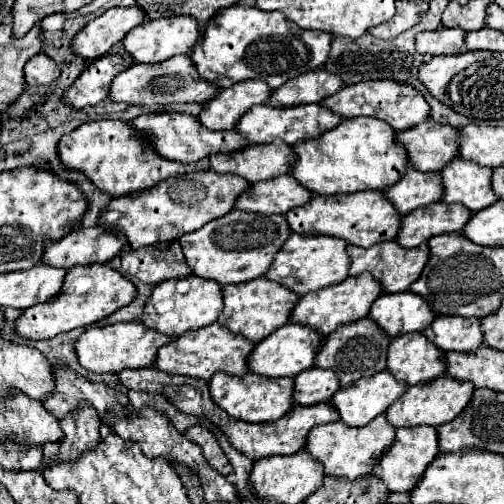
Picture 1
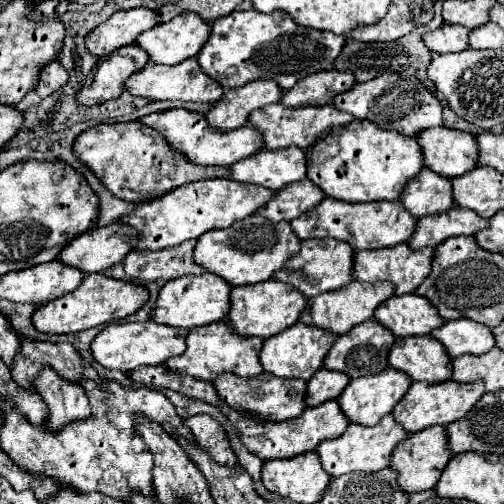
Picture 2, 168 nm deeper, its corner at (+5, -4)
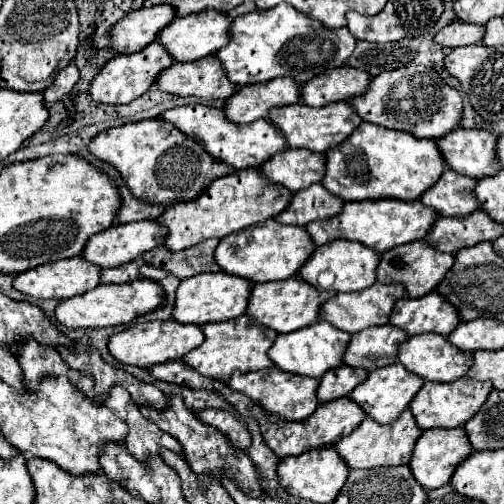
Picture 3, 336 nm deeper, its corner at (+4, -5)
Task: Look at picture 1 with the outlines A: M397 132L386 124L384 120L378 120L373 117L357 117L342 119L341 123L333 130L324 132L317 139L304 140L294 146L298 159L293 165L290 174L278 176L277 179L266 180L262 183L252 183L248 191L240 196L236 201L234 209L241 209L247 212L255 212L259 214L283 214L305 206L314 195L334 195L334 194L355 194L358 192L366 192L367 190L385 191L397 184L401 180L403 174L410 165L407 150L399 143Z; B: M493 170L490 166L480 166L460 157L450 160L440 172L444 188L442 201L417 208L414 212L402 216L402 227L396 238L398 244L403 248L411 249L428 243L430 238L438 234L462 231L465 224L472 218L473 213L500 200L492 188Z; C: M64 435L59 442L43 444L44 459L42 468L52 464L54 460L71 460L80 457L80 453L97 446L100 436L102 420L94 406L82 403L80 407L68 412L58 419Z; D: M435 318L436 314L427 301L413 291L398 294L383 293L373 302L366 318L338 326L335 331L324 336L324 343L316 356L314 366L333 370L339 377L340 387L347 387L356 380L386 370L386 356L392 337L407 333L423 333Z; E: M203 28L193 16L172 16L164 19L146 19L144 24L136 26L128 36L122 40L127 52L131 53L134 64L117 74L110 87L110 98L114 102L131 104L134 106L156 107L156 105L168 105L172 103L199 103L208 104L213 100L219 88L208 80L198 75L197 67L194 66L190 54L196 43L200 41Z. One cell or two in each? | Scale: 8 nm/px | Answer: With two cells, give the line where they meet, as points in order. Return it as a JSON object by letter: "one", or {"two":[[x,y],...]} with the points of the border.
{"A":{"two":[[290,172],[302,186],[314,194]]},"B":{"two":[[442,201],[462,203],[474,212]]},"C":"one","D":{"two":[[368,316],[379,327],[390,338]]},"E":{"two":[[189,55],[177,54],[163,61],[134,63]]}}

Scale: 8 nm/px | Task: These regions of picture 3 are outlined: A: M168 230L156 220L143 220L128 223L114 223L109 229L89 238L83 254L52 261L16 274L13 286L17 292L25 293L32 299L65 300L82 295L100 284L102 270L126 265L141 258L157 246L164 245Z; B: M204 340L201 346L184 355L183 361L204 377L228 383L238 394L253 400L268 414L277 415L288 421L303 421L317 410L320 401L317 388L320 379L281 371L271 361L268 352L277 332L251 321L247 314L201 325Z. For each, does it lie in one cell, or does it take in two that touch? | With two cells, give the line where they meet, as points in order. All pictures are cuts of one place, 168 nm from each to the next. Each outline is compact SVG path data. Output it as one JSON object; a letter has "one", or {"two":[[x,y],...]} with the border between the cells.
{"A":{"two":[[81,254],[96,264],[101,270]]},"B":{"two":[[275,366],[242,373],[237,371],[228,382]]}}

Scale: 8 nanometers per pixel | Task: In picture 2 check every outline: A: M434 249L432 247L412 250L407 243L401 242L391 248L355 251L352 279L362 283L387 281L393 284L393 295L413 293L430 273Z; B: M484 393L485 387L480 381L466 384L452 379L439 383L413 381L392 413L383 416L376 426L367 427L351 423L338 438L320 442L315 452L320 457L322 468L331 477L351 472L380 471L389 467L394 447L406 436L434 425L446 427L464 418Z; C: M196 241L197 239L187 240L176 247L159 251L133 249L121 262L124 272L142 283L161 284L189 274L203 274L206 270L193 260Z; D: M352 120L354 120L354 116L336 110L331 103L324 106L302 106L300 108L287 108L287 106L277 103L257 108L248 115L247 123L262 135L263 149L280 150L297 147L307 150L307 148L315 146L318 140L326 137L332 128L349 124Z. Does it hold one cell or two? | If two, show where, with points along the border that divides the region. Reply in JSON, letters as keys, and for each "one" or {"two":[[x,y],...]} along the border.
{"A":"one","B":{"two":[[391,414],[393,419],[408,435]]},"C":"one","D":"one"}

